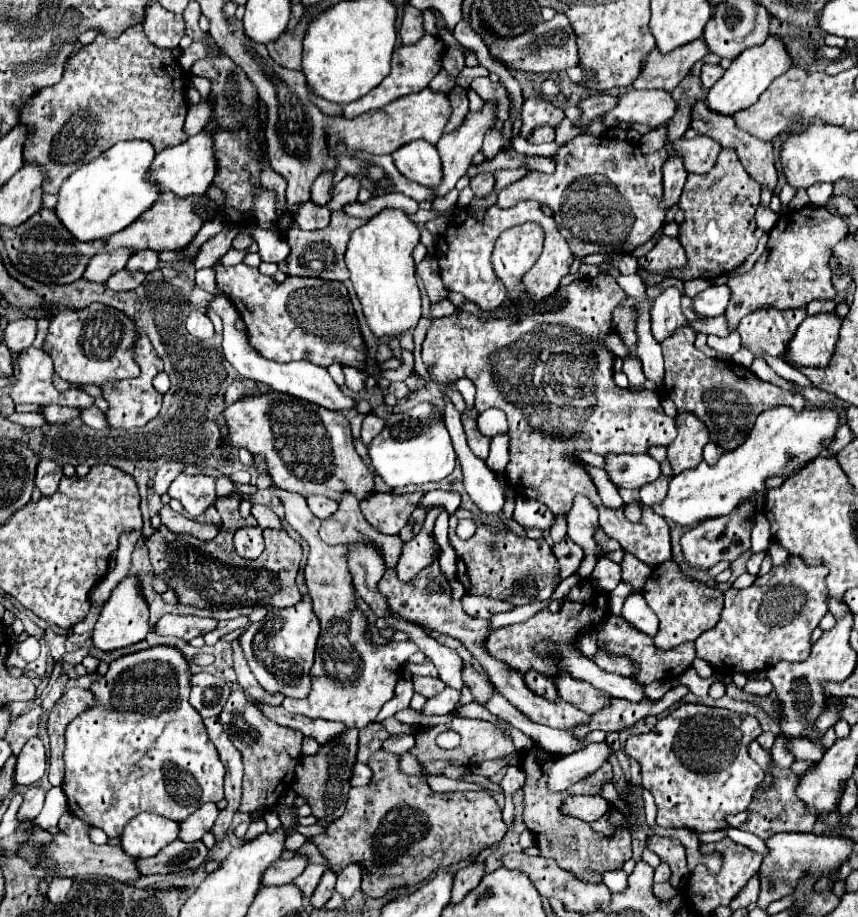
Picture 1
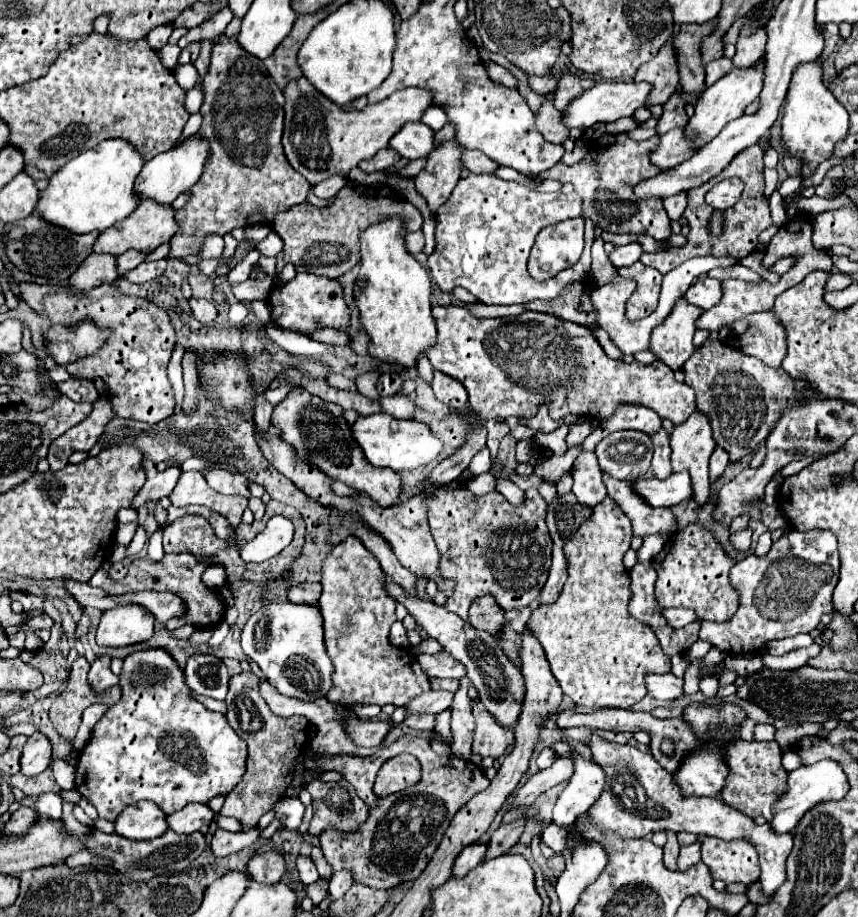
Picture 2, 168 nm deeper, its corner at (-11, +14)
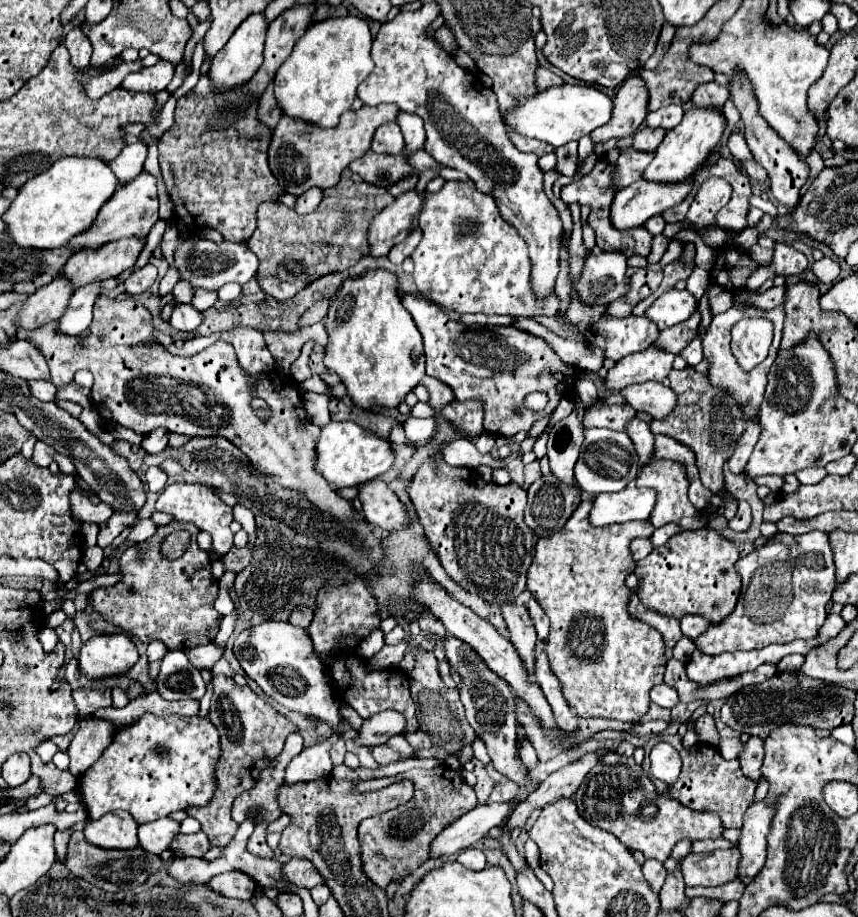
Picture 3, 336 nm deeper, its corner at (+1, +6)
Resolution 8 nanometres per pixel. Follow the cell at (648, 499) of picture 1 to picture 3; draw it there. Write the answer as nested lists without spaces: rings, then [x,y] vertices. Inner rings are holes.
[[[633,419],[627,425],[627,435],[631,437],[631,441],[633,441],[635,449],[637,449],[641,467],[645,467],[647,463],[651,463],[653,461],[651,457],[653,457],[653,451],[655,451],[655,437],[649,431],[649,425],[643,423],[641,419]]]

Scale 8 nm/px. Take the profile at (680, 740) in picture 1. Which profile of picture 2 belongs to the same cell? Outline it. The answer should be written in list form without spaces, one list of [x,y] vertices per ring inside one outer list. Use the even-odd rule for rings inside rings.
[[[693,703],[685,709],[683,713],[683,721],[687,721],[699,739],[703,739],[703,747],[697,749],[695,753],[691,753],[689,757],[683,759],[679,771],[675,773],[677,785],[681,787],[683,795],[697,795],[697,797],[719,797],[719,791],[725,785],[725,779],[729,775],[729,769],[725,765],[723,759],[723,745],[737,739],[735,727],[737,723],[741,723],[745,719],[743,709],[739,709],[737,705],[731,703],[721,703],[717,707],[713,705],[701,705],[701,703]]]

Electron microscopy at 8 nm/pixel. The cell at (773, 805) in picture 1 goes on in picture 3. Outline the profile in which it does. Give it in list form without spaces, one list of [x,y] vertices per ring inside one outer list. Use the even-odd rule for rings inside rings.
[[[659,733],[655,737],[651,737],[647,743],[645,743],[645,755],[649,755],[651,747],[659,741],[665,741],[669,745],[673,745],[677,749],[677,753],[681,755],[683,759],[683,769],[681,769],[681,775],[679,779],[675,781],[675,787],[669,787],[667,783],[655,779],[649,769],[647,769],[647,775],[649,779],[653,781],[653,785],[657,787],[657,793],[659,795],[671,795],[675,797],[677,801],[681,801],[683,805],[695,809],[695,811],[717,811],[723,825],[727,829],[735,827],[735,829],[741,829],[743,827],[743,815],[747,811],[747,807],[753,803],[755,799],[755,789],[757,789],[757,783],[749,777],[743,775],[741,771],[741,763],[739,759],[723,759],[719,749],[713,747],[713,745],[705,745],[705,743],[697,743],[693,747],[685,747],[683,745],[683,739],[675,733],[675,735],[669,735],[669,733]]]

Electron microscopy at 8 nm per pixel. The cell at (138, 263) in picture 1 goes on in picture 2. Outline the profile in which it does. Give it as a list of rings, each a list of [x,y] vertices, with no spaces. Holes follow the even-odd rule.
[[[127,251],[127,253],[119,255],[117,257],[117,273],[119,273],[119,277],[123,277],[127,271],[135,269],[143,259],[145,259],[145,255],[139,253],[139,251]]]

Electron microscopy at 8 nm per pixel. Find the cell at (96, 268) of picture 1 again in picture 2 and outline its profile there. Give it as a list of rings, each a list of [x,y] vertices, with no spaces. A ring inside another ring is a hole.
[[[91,253],[79,269],[69,277],[67,287],[73,293],[87,293],[103,283],[111,283],[117,279],[117,257],[113,255],[97,255]]]

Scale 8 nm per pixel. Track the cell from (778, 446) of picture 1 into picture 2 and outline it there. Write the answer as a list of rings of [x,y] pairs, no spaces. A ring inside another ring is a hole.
[[[673,473],[665,481],[659,479],[639,479],[633,481],[631,485],[643,501],[651,507],[673,507],[681,501],[691,499],[691,483],[689,483],[689,473]]]

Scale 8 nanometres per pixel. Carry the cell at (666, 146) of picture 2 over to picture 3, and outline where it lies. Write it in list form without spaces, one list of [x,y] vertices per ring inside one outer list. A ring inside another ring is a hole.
[[[633,147],[625,149],[617,161],[615,175],[617,181],[613,183],[617,189],[623,189],[635,181],[639,181],[647,169],[647,165],[653,161],[653,153],[647,151],[635,151]]]

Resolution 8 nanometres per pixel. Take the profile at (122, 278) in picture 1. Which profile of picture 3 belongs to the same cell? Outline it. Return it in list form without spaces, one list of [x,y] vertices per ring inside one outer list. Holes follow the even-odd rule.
[[[145,265],[141,267],[139,271],[131,273],[127,279],[125,279],[125,291],[131,293],[131,295],[137,295],[137,293],[143,293],[147,291],[157,279],[157,269],[153,265]]]

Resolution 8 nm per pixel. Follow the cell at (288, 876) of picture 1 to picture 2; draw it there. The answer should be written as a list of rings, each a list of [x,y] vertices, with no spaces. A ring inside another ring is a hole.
[[[261,853],[249,861],[249,877],[257,883],[277,883],[285,875],[285,857],[281,853]]]

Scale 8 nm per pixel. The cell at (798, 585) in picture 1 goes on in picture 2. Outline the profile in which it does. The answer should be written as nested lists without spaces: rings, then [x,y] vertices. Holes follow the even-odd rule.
[[[791,529],[781,535],[779,541],[773,543],[767,555],[747,555],[745,559],[737,561],[731,569],[731,583],[741,595],[741,603],[737,613],[725,623],[711,623],[701,621],[699,639],[711,643],[713,647],[725,651],[727,655],[759,655],[763,643],[771,639],[785,639],[795,637],[799,633],[809,633],[821,623],[821,615],[831,615],[833,607],[833,589],[839,581],[839,551],[837,539],[827,529],[813,529],[813,531],[797,531]]]

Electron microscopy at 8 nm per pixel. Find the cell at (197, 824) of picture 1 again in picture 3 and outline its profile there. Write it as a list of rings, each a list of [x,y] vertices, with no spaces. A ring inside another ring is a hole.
[[[171,817],[157,819],[153,823],[145,823],[139,827],[139,845],[149,853],[163,853],[173,839],[181,833],[181,823]]]

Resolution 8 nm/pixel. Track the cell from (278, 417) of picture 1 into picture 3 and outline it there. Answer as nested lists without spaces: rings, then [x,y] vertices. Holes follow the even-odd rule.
[[[381,479],[367,481],[363,485],[357,485],[357,491],[359,501],[363,503],[363,515],[367,523],[379,525],[387,531],[401,529],[405,525],[407,509],[385,481]]]

